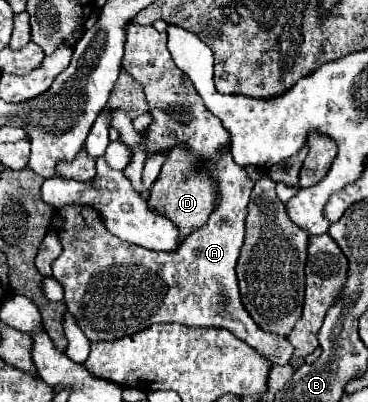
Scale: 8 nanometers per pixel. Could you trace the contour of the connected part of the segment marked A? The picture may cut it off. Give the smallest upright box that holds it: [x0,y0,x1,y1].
[52,24,294,366]

